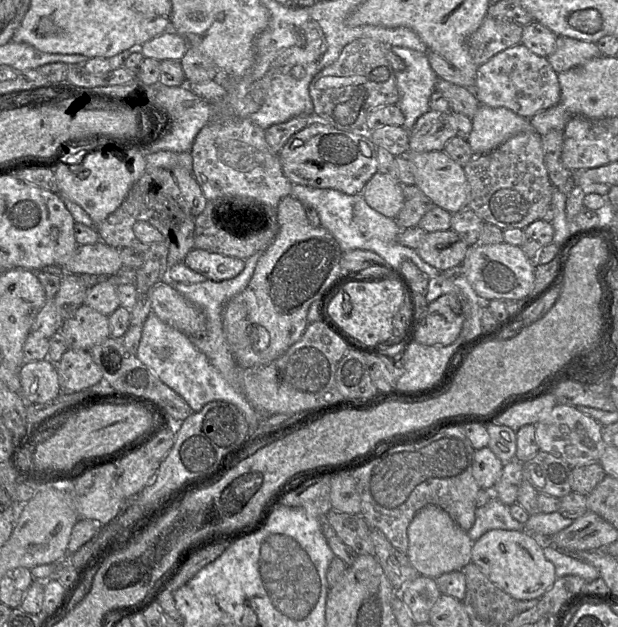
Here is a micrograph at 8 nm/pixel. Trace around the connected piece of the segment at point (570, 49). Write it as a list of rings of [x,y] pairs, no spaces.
[[[558,36],[555,50],[547,59],[559,74],[601,56],[596,43]]]

